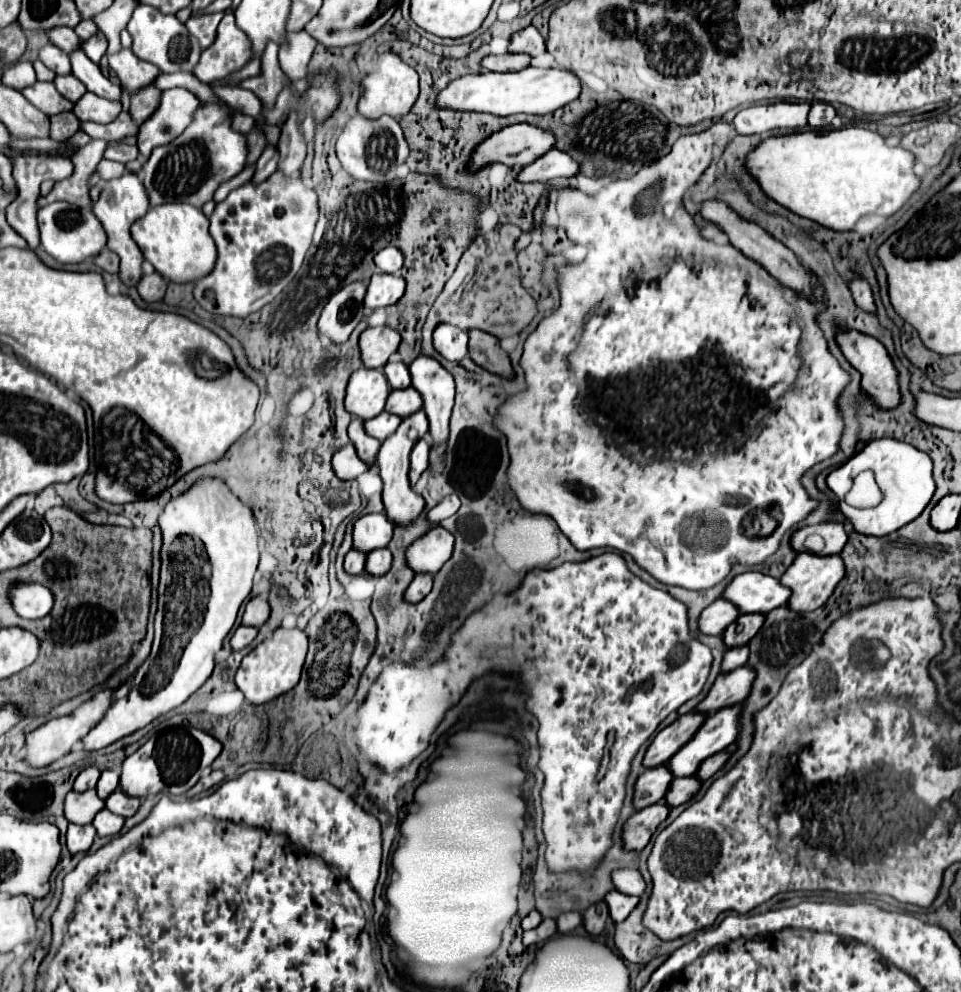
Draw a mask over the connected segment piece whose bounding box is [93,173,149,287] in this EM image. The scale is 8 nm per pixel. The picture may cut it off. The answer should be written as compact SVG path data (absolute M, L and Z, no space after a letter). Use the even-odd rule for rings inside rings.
M125 173L123 177L119 179L111 179L107 183L103 183L103 191L101 191L101 197L99 201L93 205L93 213L97 215L97 219L103 223L105 231L107 231L107 237L109 237L109 243L107 247L119 255L121 259L121 271L119 271L119 277L121 281L127 285L127 287L137 287L143 271L141 271L141 263L143 263L143 253L141 249L137 247L137 243L133 241L131 237L131 225L141 219L149 209L149 197L145 195L145 187L143 183L139 181L137 175L133 173Z

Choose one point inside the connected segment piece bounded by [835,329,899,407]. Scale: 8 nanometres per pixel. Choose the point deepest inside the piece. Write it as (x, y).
(878, 376)

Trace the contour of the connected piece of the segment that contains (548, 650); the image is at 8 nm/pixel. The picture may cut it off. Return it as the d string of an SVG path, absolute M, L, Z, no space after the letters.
M615 553L583 563L563 563L551 571L529 571L515 593L509 597L497 595L493 603L473 613L465 627L453 635L451 669L457 675L473 675L475 679L491 669L512 675L517 665L529 683L529 707L537 707L534 716L539 722L541 769L547 777L541 797L545 811L543 833L547 839L545 859L551 871L573 867L593 871L611 847L611 831L623 807L631 759L659 723L687 699L699 695L707 681L713 661L711 651L689 637L687 607L667 591L637 579L627 571L623 557Z

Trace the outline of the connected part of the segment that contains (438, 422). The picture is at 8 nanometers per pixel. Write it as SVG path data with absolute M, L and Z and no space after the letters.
M425 357L415 359L411 363L411 367L409 367L409 373L411 373L411 385L423 397L423 411L427 413L427 419L429 419L429 435L433 439L431 461L433 461L433 469L439 471L439 457L445 451L445 441L447 441L447 435L449 435L449 415L451 415L451 409L453 409L455 381L453 381L453 375L441 367L441 363L437 363L435 359L425 359Z

